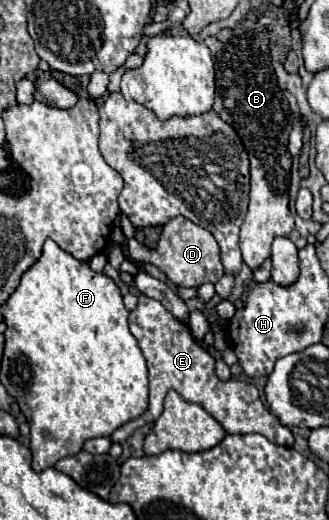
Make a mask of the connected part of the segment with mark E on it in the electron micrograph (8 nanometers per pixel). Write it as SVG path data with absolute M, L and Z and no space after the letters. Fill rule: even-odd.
M148 296L138 298L138 308L130 312L130 332L138 340L138 346L146 358L150 378L150 404L142 416L116 428L112 432L112 442L124 442L136 428L148 422L156 422L156 418L162 414L162 402L166 392L176 390L184 400L200 404L214 420L220 422L220 426L224 426L226 434L258 432L270 438L270 442L278 442L280 446L292 446L292 432L282 426L268 408L264 408L256 386L242 380L222 382L214 374L214 358L192 338L188 326L178 322L158 300L152 300Z

